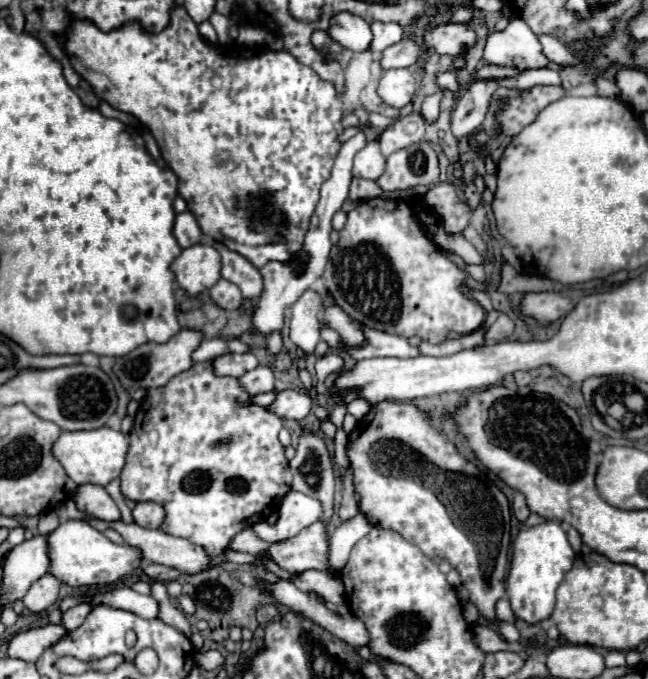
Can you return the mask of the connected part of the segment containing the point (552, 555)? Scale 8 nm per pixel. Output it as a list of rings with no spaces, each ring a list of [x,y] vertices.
[[[544,521],[536,527],[524,527],[514,545],[512,545],[512,561],[510,573],[506,579],[506,593],[516,617],[526,623],[540,623],[548,619],[554,611],[554,593],[564,573],[574,563],[574,549],[570,547],[564,529],[556,521]]]

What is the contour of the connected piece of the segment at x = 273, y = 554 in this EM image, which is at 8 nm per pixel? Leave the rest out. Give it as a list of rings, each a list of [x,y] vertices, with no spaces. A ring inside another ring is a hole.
[[[320,521],[312,523],[296,537],[268,547],[270,559],[296,575],[306,569],[329,569],[329,545],[327,527]]]

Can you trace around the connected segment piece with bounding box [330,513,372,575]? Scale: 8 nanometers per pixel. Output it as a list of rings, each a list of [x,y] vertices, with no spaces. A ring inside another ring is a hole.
[[[358,513],[354,519],[342,523],[330,537],[330,573],[338,573],[348,563],[348,555],[352,547],[372,529],[372,525],[366,521],[362,513]]]

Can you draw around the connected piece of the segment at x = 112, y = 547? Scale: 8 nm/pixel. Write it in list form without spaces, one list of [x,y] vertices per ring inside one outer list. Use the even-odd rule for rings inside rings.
[[[64,521],[56,531],[52,531],[48,535],[48,557],[52,559],[52,567],[48,569],[50,575],[70,587],[108,585],[140,565],[140,553],[134,547],[108,541],[86,521]]]

